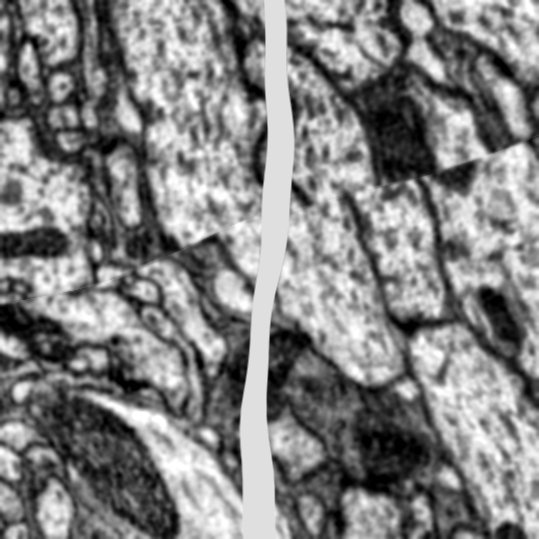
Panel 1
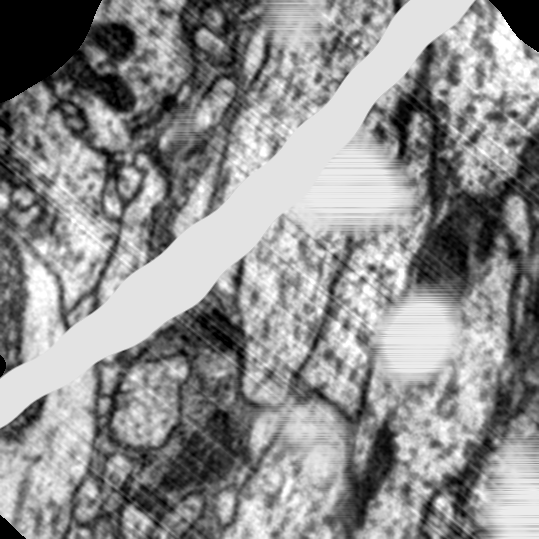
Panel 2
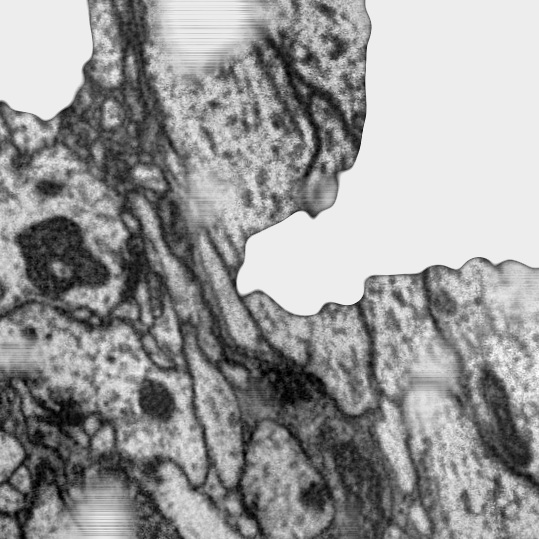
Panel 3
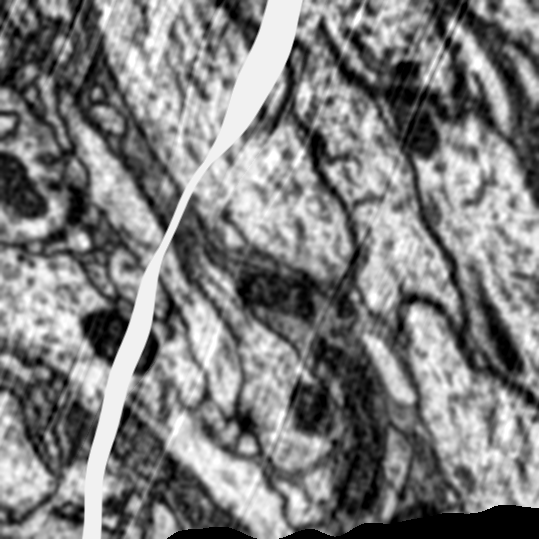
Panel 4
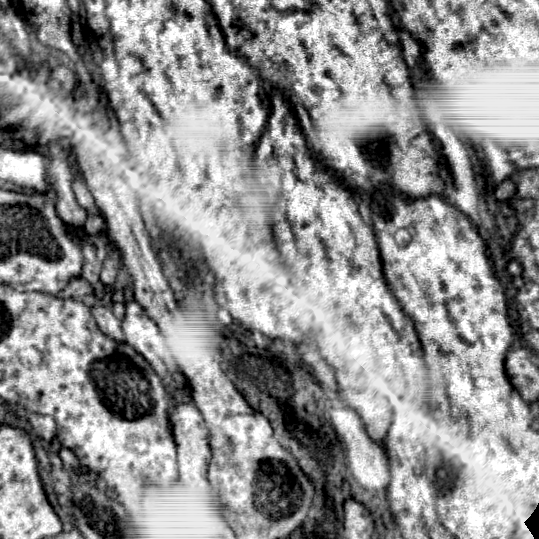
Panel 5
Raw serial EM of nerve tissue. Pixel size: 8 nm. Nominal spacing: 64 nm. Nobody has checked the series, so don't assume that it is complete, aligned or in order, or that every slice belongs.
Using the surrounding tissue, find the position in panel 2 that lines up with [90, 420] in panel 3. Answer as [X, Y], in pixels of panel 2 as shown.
[18, 196]

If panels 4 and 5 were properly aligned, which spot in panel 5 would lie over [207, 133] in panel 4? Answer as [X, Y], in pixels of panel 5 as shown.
[205, 171]

